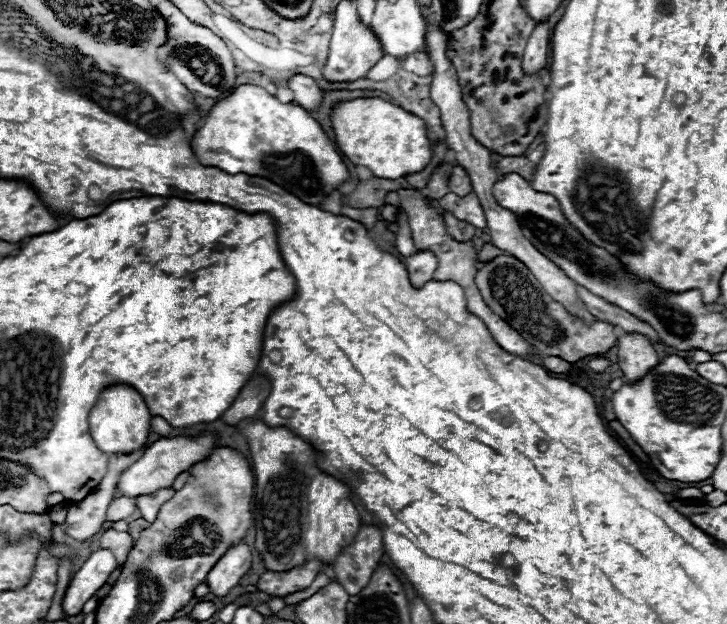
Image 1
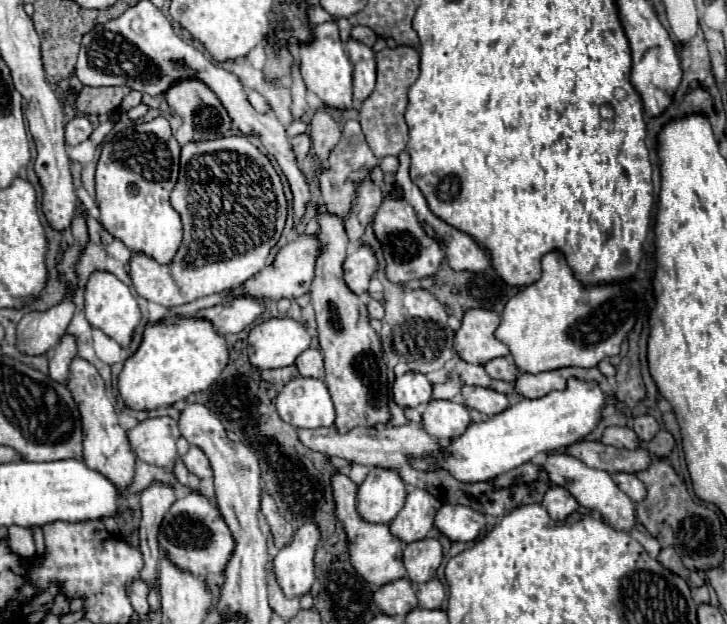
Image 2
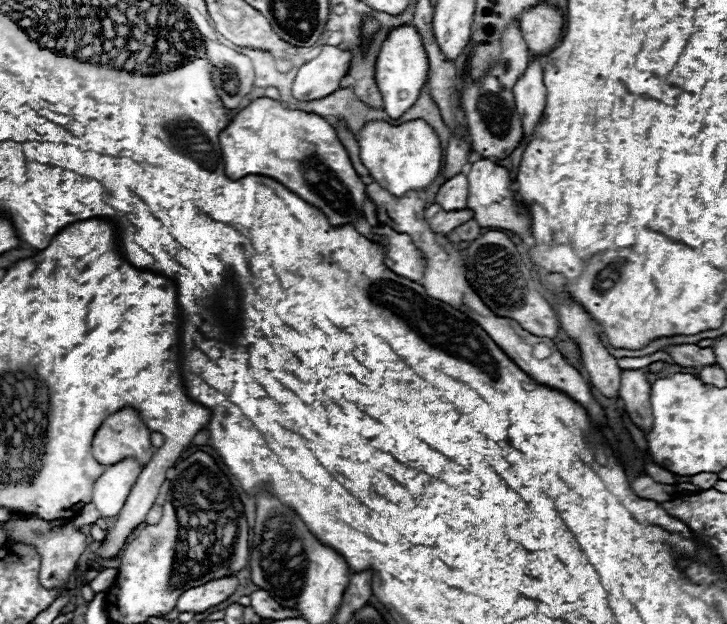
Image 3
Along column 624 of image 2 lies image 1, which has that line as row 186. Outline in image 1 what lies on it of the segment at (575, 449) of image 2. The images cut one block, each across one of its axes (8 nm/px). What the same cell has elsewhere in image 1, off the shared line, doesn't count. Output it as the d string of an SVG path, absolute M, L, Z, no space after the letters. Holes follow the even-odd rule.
M454 166L454 170L452 170L450 192L458 194L458 196L466 196L472 192L472 182L468 178L468 172L462 166Z

